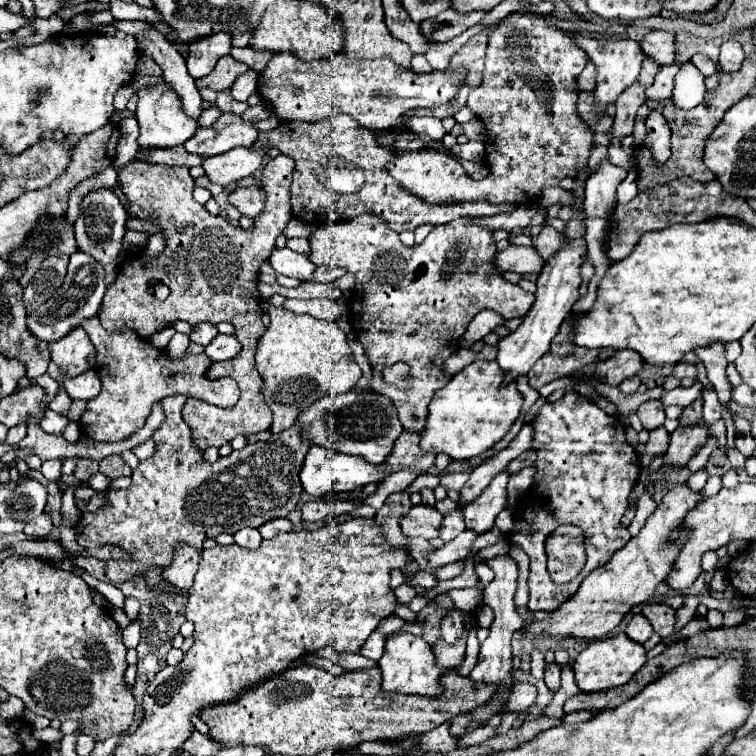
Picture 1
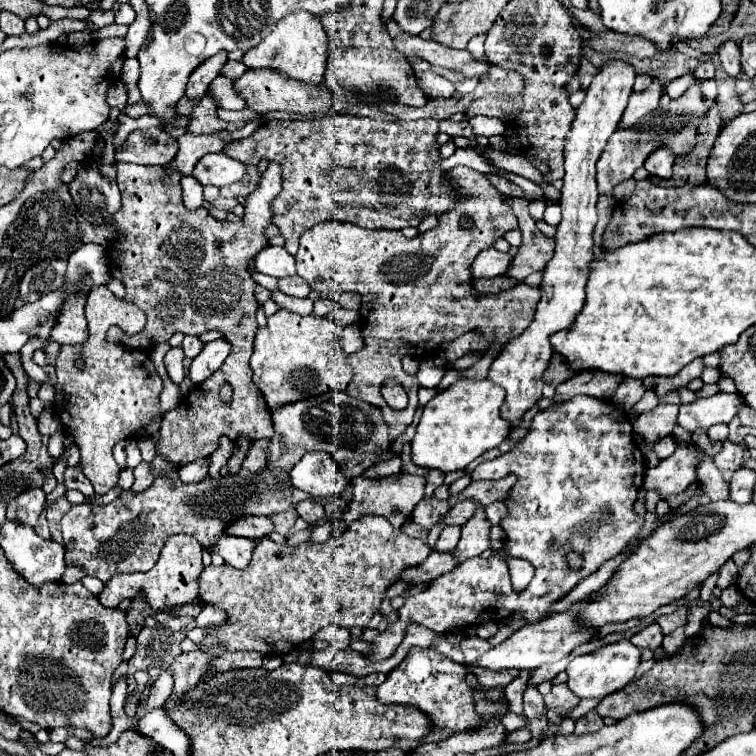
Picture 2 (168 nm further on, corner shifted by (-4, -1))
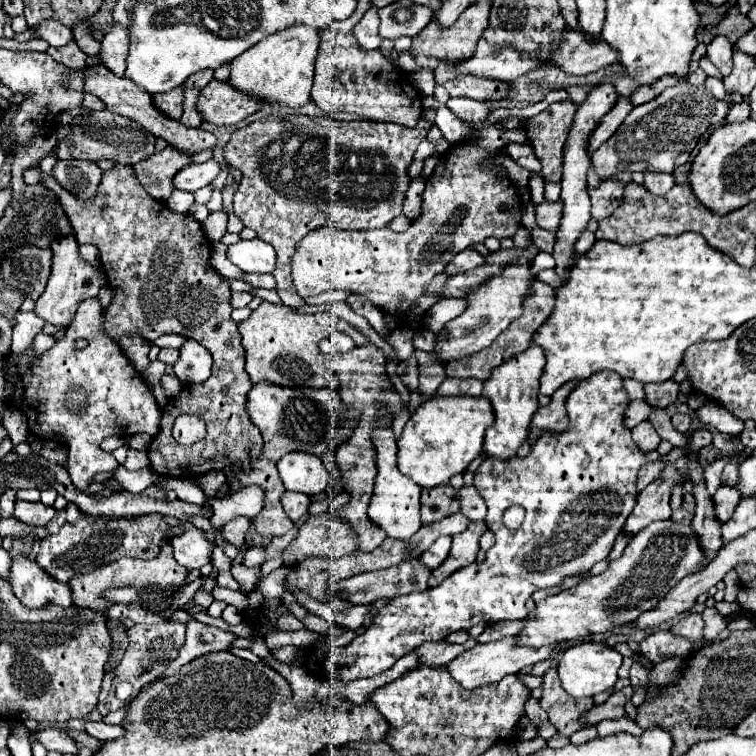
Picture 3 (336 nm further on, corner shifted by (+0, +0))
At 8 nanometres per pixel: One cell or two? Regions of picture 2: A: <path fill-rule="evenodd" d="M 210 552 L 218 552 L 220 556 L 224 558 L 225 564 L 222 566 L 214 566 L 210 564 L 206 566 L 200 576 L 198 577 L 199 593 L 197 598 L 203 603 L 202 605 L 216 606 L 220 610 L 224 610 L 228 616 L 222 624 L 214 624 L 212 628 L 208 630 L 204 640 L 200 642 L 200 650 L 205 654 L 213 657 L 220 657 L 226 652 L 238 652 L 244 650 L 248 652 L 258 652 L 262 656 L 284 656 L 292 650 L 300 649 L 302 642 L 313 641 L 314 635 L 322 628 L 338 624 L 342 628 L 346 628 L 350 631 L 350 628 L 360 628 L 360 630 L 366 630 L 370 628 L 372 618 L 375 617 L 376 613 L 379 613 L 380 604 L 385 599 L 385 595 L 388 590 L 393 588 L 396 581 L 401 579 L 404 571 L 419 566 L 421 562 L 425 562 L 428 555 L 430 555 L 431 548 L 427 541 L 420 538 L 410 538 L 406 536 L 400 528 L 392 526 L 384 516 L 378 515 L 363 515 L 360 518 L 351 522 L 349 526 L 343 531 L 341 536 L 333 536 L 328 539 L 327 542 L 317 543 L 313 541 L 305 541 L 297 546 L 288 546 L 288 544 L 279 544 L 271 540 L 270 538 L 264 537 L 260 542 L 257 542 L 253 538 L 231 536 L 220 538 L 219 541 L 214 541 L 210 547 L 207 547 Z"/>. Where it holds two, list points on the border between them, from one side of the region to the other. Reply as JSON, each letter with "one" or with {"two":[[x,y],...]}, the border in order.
{"A":{"two":[[258,542],[253,550],[251,560],[242,569],[238,569],[230,563],[225,564]]}}

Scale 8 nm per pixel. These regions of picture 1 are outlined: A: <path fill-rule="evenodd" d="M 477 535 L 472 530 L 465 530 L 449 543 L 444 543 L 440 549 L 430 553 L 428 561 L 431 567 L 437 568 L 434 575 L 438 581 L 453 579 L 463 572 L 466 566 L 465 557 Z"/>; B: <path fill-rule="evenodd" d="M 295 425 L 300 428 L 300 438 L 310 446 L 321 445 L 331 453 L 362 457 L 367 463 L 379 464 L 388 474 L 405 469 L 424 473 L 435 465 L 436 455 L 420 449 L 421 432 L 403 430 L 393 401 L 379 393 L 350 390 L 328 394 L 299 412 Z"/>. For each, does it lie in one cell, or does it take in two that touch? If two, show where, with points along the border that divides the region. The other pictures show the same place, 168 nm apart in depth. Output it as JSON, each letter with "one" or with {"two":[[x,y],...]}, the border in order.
{"A":{"two":[[464,559],[451,563],[448,562],[437,569]]},"B":{"two":[[403,430],[395,441],[391,453],[379,464]]}}

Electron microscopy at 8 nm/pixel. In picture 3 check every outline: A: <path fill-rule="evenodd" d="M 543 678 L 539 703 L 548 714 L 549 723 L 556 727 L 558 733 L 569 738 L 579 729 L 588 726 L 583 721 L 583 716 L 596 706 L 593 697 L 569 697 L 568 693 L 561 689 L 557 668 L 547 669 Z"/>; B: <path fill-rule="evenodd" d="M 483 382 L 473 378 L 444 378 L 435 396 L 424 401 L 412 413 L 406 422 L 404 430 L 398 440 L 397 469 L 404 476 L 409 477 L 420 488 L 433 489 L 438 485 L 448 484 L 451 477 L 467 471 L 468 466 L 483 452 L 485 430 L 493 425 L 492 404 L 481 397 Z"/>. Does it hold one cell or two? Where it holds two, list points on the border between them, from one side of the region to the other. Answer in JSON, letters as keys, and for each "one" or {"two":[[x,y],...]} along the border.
{"A":"one","B":{"two":[[435,396],[458,395],[480,396]]}}

